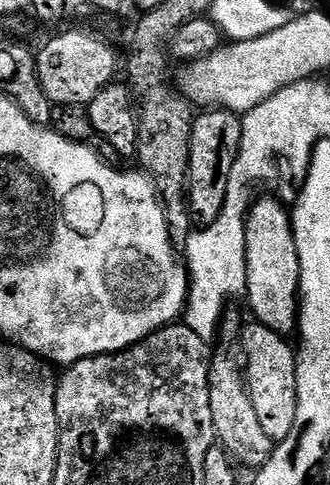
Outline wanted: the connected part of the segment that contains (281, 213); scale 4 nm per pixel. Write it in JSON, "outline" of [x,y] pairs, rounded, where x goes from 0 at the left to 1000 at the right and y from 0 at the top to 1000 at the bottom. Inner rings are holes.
{"outline":[[[797,404],[755,427],[745,445],[745,602],[739,621],[758,629],[767,662],[824,676],[858,693],[900,682],[909,672],[909,528],[891,493],[885,441],[855,416],[827,404]]]}

